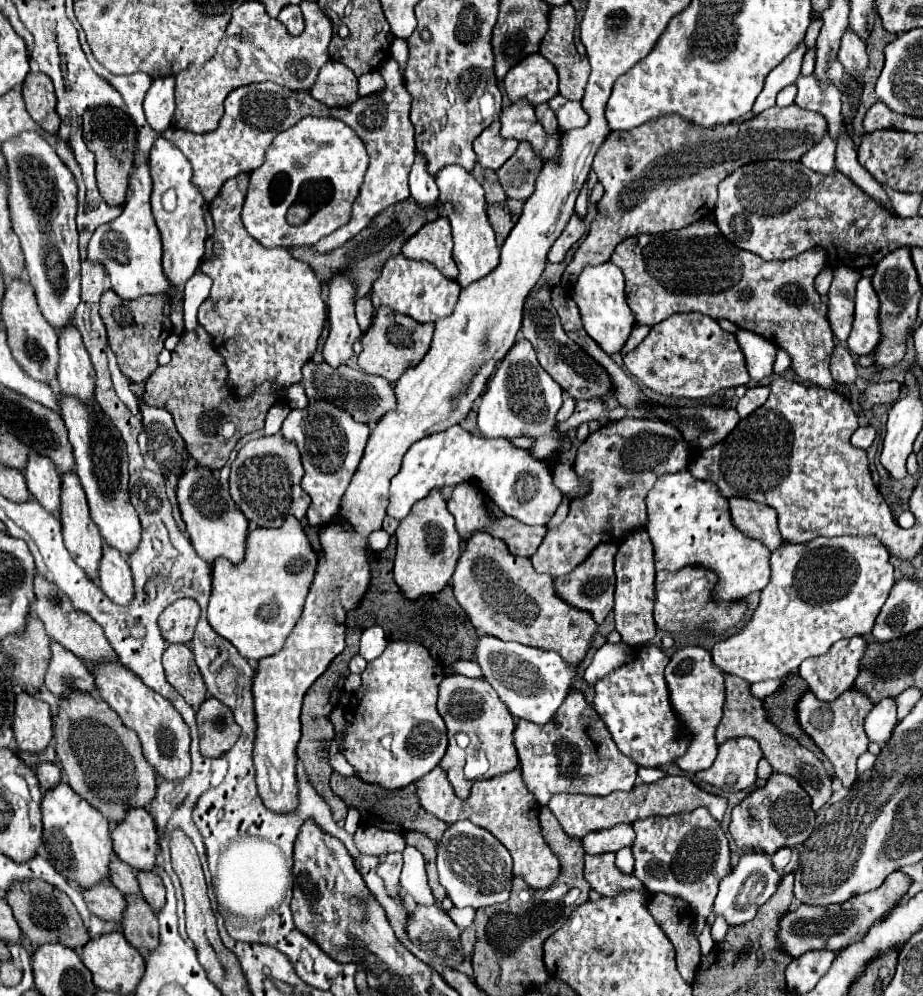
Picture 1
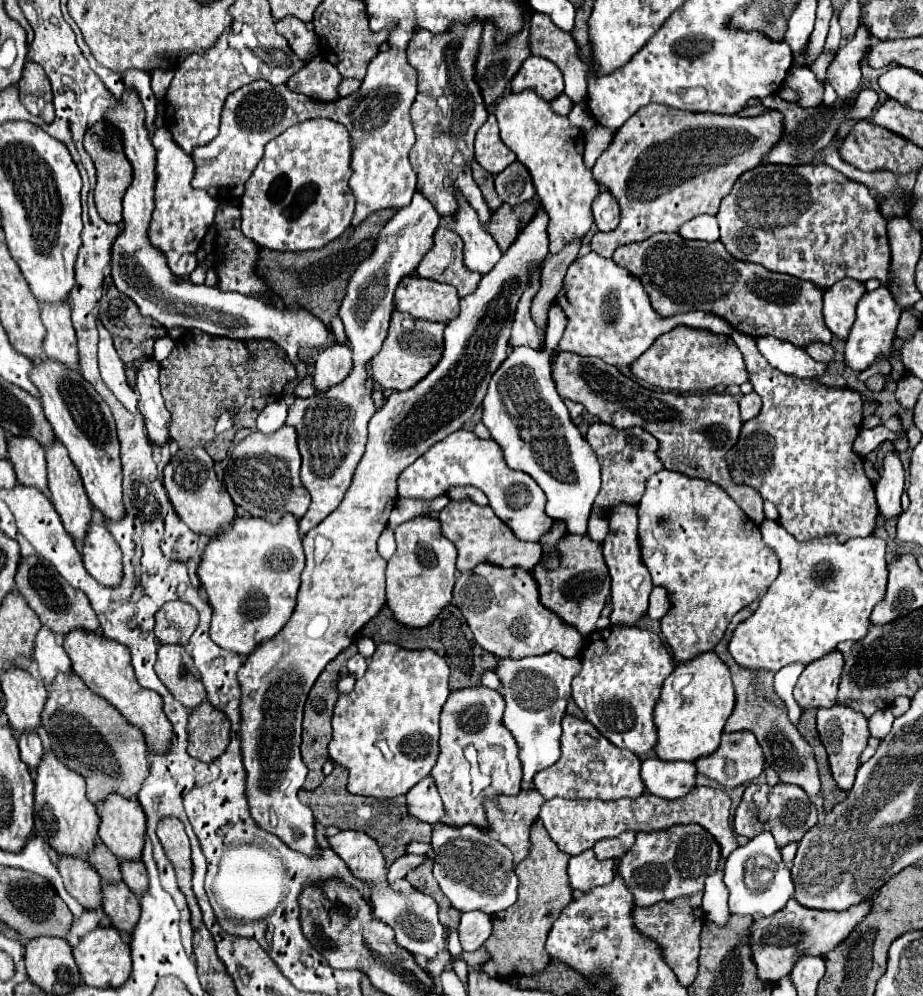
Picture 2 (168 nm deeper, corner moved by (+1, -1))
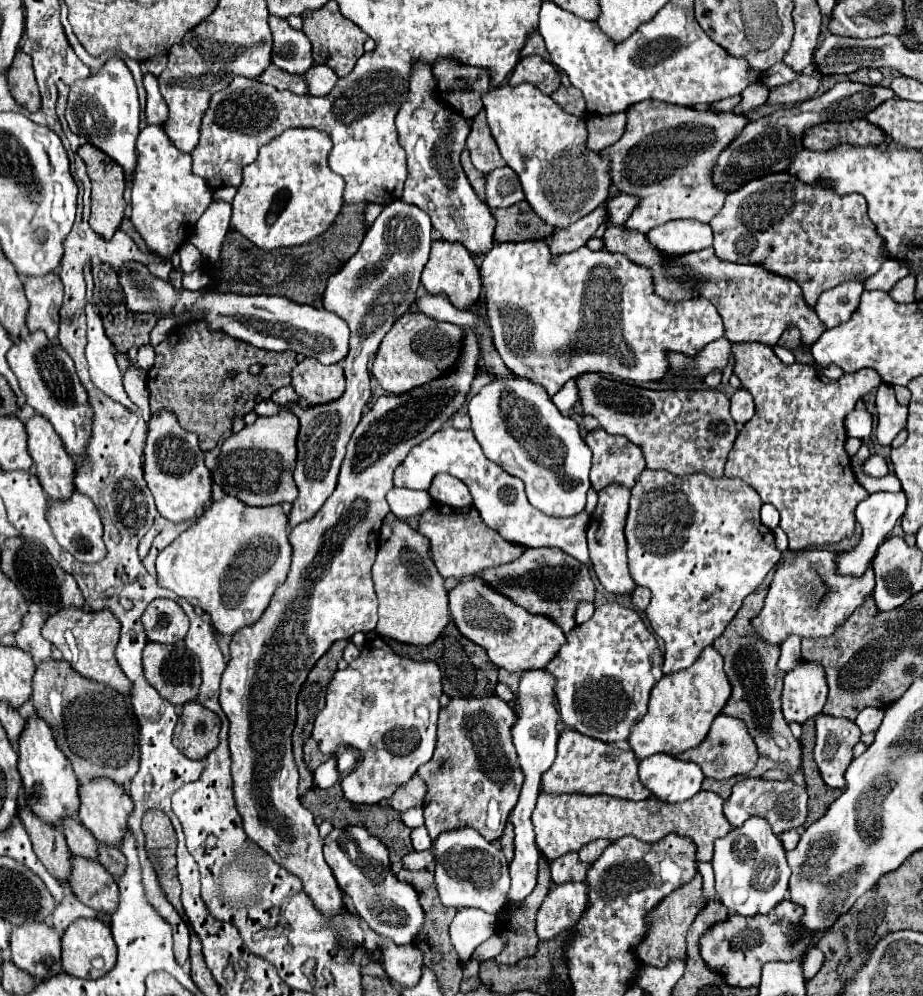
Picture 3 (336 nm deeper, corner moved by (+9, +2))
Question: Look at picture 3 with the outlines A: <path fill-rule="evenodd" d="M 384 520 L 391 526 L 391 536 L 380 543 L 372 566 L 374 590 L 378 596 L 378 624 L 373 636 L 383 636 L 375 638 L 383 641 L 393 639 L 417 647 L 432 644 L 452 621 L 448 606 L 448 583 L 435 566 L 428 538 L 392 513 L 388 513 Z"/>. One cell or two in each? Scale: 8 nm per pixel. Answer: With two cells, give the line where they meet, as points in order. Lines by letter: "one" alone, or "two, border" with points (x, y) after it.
A: one

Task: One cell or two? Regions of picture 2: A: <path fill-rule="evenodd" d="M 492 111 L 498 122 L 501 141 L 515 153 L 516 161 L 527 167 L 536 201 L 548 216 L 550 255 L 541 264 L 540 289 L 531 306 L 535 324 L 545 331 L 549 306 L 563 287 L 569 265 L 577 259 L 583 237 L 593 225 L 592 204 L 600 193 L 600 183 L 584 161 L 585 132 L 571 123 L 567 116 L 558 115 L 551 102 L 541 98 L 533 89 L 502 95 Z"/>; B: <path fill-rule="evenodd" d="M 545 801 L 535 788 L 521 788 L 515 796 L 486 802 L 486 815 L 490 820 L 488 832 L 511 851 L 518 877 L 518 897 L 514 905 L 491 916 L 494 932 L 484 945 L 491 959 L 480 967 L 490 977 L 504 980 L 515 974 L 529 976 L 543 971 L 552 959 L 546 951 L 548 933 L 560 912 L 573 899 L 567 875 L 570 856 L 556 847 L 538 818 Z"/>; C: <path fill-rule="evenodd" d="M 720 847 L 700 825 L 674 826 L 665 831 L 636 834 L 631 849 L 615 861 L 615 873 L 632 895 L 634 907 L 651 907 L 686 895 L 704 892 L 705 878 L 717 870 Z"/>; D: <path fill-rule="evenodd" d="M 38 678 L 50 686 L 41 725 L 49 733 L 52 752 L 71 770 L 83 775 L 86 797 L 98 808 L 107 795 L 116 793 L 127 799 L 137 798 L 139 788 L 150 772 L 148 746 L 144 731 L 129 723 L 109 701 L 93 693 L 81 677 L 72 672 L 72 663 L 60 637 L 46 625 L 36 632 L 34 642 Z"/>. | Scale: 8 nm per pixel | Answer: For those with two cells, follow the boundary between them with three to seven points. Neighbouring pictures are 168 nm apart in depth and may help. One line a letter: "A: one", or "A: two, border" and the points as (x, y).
A: two, border (582, 238), (572, 238), (557, 252), (550, 254)
B: two, border (537, 817), (529, 829), (530, 846), (528, 851), (522, 860), (516, 864)
C: one
D: two, border (72, 672), (60, 673), (48, 684)

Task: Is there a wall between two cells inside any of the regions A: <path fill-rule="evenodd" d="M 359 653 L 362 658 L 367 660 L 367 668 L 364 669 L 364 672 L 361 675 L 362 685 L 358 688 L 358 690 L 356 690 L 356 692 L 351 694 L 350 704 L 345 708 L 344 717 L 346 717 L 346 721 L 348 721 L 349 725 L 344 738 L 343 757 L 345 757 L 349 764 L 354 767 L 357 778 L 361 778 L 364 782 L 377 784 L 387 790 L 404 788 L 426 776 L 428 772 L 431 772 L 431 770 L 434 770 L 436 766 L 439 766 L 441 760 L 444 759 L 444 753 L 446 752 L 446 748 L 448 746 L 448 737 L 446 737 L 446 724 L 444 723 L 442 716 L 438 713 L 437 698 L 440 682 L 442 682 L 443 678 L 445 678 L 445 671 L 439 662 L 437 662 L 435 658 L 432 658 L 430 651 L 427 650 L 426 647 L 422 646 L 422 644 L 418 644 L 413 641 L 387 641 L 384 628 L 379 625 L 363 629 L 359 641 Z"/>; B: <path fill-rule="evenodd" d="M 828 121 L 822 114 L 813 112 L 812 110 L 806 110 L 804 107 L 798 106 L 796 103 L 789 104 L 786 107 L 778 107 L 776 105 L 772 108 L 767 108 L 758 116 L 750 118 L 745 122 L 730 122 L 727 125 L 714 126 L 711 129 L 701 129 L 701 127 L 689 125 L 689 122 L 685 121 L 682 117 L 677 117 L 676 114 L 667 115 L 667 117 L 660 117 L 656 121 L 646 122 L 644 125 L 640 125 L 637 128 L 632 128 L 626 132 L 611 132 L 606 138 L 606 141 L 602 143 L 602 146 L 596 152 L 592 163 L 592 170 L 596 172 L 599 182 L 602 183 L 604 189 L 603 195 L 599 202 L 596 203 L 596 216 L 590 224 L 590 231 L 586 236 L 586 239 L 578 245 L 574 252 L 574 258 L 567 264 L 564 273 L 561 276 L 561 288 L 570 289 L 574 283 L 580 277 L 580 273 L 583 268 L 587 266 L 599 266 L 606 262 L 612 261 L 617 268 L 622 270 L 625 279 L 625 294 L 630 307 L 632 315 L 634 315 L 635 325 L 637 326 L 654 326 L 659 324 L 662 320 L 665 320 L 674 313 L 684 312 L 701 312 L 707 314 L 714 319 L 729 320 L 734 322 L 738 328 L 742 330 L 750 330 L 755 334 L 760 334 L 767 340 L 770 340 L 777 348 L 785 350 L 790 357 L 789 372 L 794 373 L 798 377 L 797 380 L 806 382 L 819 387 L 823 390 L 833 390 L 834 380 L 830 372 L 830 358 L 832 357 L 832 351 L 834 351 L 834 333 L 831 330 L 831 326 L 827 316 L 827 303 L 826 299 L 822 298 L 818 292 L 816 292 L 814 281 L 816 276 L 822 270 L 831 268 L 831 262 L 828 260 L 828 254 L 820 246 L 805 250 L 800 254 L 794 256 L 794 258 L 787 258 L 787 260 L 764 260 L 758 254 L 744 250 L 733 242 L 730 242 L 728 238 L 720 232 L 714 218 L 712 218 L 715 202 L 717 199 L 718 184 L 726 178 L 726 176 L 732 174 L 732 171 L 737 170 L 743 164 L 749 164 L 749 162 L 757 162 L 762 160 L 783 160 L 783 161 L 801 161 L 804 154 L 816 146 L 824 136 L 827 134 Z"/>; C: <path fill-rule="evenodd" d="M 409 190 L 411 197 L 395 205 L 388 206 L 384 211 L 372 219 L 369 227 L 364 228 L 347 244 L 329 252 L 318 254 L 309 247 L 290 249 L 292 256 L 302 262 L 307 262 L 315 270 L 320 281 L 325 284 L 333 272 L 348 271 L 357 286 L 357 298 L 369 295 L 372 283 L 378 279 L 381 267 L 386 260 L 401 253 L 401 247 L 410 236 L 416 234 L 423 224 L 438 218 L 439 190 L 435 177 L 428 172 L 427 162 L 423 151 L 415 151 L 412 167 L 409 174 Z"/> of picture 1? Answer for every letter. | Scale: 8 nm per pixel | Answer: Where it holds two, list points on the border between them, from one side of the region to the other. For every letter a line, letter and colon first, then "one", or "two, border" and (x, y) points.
A: two, border (388, 641), (383, 652), (367, 663)
B: two, border (711, 216), (694, 220), (678, 229), (629, 235), (614, 247), (610, 260)
C: two, border (411, 196), (421, 206), (436, 205)

